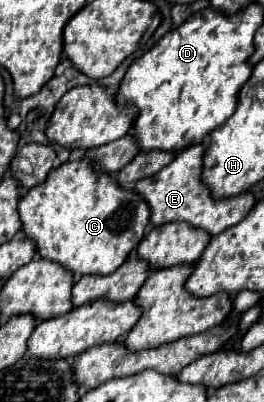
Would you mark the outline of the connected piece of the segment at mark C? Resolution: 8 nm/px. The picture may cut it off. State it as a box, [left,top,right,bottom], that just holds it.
[18,160,148,276]

